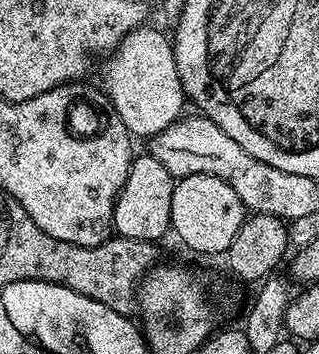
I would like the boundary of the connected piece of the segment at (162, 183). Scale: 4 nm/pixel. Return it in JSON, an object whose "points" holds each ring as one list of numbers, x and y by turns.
{"points":[[149,153,139,154,130,166,128,181,114,201,114,231,124,239,158,241,165,231,171,230,170,214,175,182,174,176,168,173,164,165,160,165,160,161,156,161,156,157]]}

